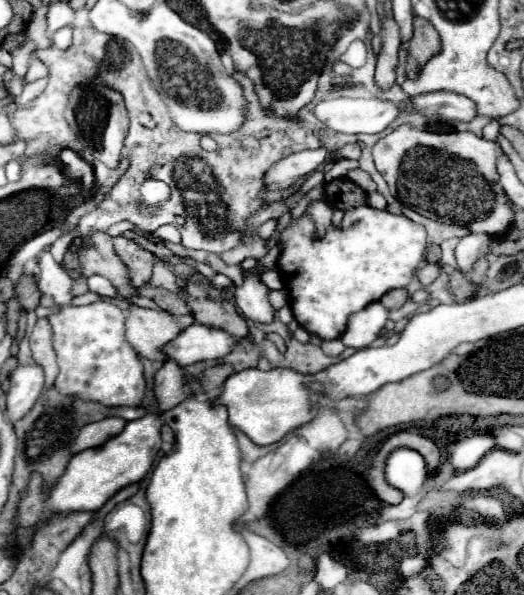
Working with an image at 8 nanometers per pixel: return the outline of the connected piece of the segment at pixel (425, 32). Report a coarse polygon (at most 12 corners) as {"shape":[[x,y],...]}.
{"shape":[[413,18],[413,36],[405,44],[407,76],[441,50],[429,20]]}

